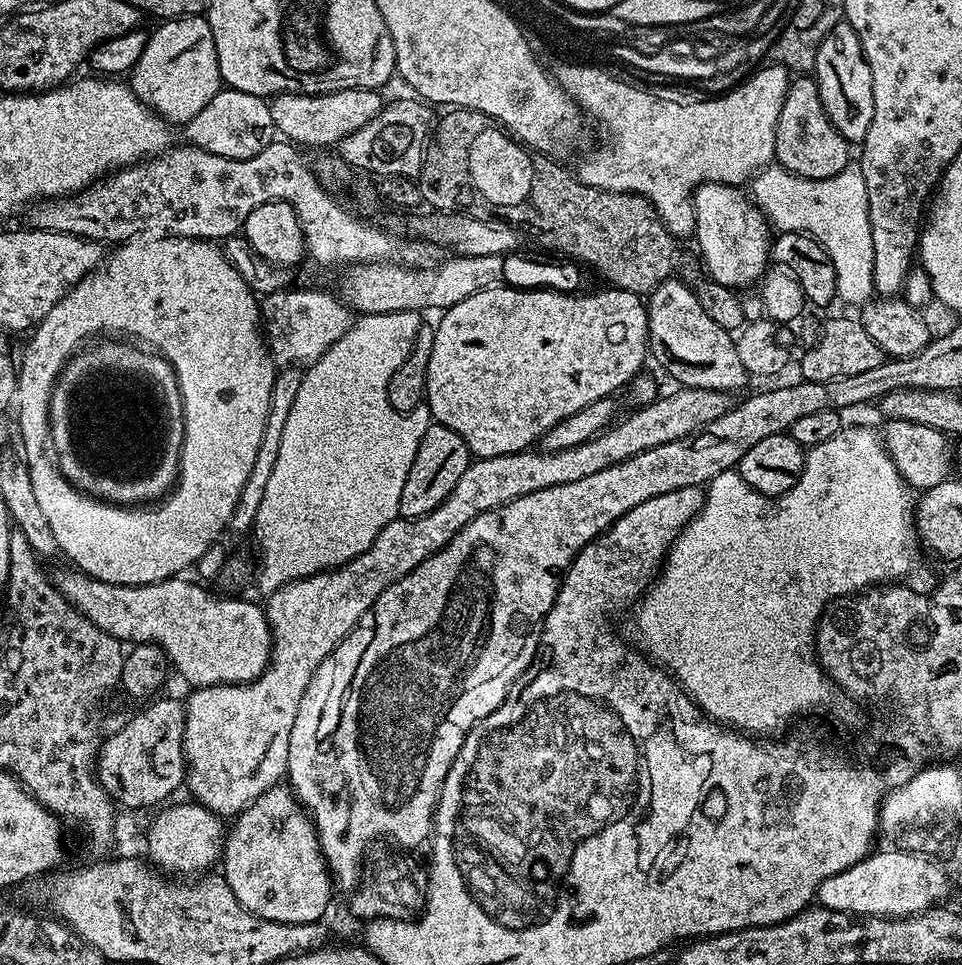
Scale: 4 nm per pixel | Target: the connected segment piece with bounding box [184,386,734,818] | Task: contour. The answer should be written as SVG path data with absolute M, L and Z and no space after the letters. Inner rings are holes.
M683 386L675 390L677 392L669 396L661 395L652 403L637 407L633 416L613 423L593 440L582 442L582 446L570 446L570 450L557 452L525 450L485 460L473 459L466 474L458 478L458 486L454 486L454 490L450 490L450 494L437 508L430 510L430 514L391 520L378 534L378 538L374 538L372 545L358 554L358 558L337 568L290 582L271 593L266 603L268 624L272 627L272 657L268 660L268 668L248 684L215 684L189 691L184 704L184 762L186 788L192 791L191 799L221 818L232 818L249 808L259 796L266 794L266 790L277 787L285 779L288 770L290 730L294 730L294 718L298 718L298 706L302 703L302 694L306 694L306 686L310 686L310 678L314 678L314 670L318 670L324 659L356 629L382 590L398 582L398 578L406 578L406 574L422 566L426 558L438 554L438 550L442 550L442 546L446 546L450 538L458 534L458 530L478 518L478 514L486 514L486 510L494 510L519 496L534 494L534 490L578 482L578 478L598 474L598 470L606 470L623 460L634 458L634 454L642 454L642 450L654 450L654 446L666 446L666 442L686 438L716 418L722 418L722 414L734 406L733 397L727 392Z

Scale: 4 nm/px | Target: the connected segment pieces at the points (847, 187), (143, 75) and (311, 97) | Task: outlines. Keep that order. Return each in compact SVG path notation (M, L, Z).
M769 166L751 181L751 188L756 207L765 214L773 229L780 232L806 232L813 236L818 243L823 244L826 254L830 254L830 262L834 262L841 277L848 276L849 282L860 292L873 291L874 242L870 238L866 182L859 170L845 170L829 180L811 180L790 174L785 168Z
M203 15L168 18L148 37L142 58L132 67L130 87L144 105L164 117L169 125L187 125L222 90L214 34Z
M347 88L337 92L323 92L322 94L306 94L305 92L283 92L268 100L270 118L274 118L274 126L277 133L283 139L297 145L310 148L328 148L339 145L354 130L362 130L366 122L370 122L384 107L385 97L380 97L381 93L375 88Z

